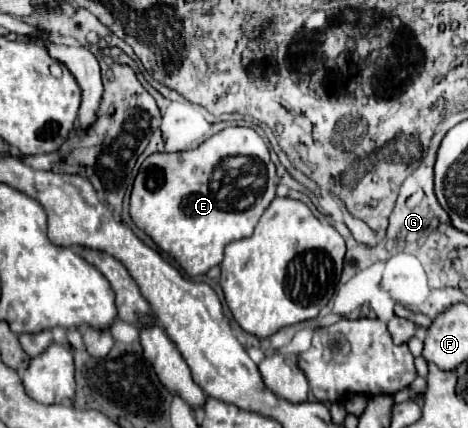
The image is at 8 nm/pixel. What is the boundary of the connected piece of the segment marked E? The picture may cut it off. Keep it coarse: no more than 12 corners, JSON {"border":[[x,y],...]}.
{"border":[[251,127],[149,155],[129,215],[189,277],[253,235],[275,165]]}

